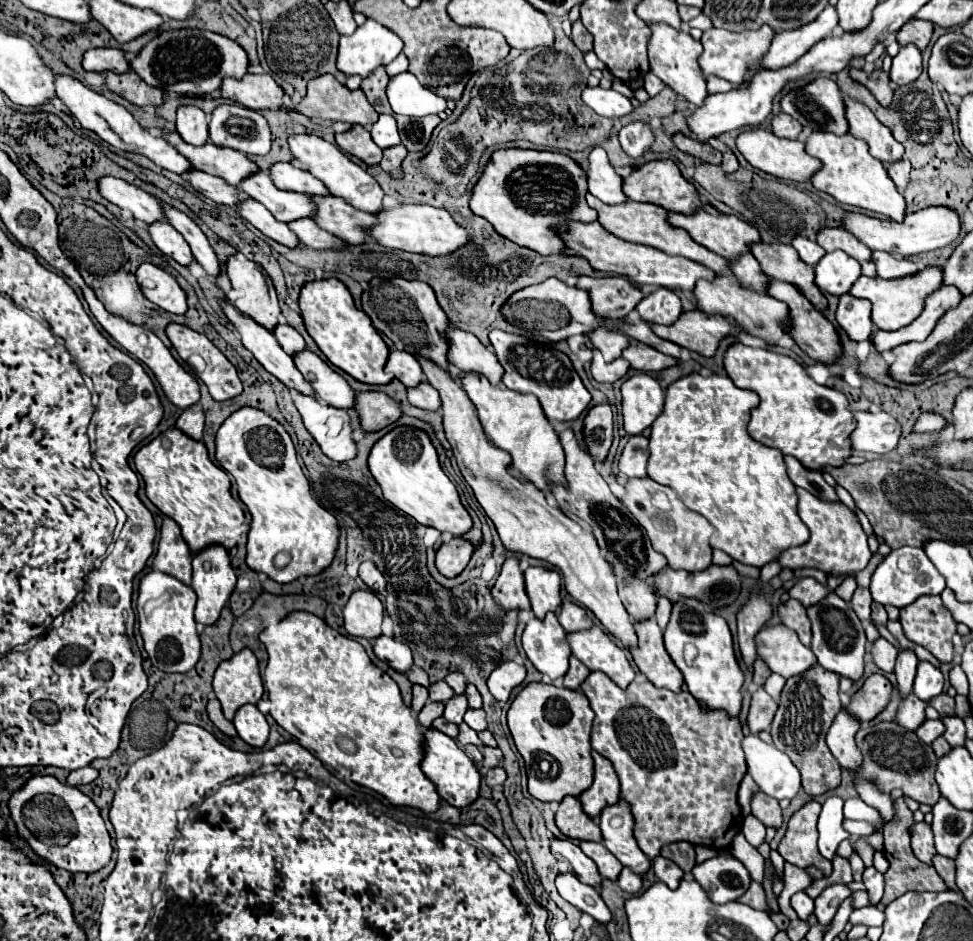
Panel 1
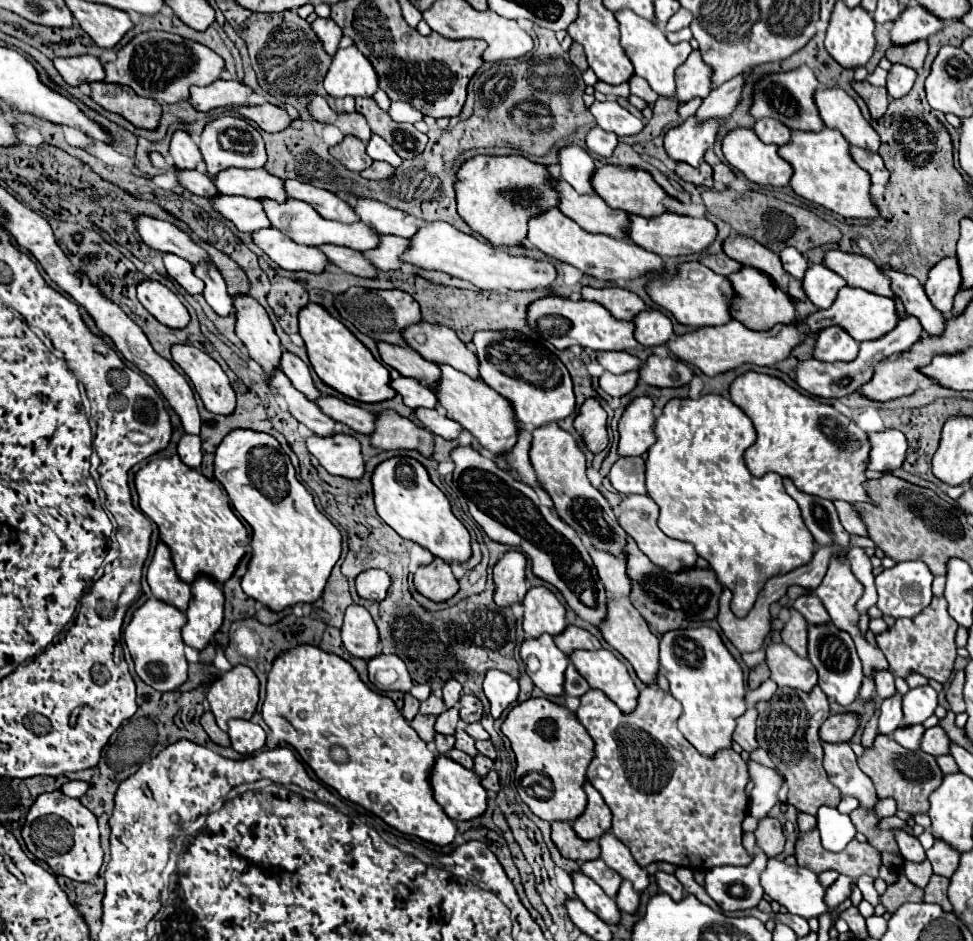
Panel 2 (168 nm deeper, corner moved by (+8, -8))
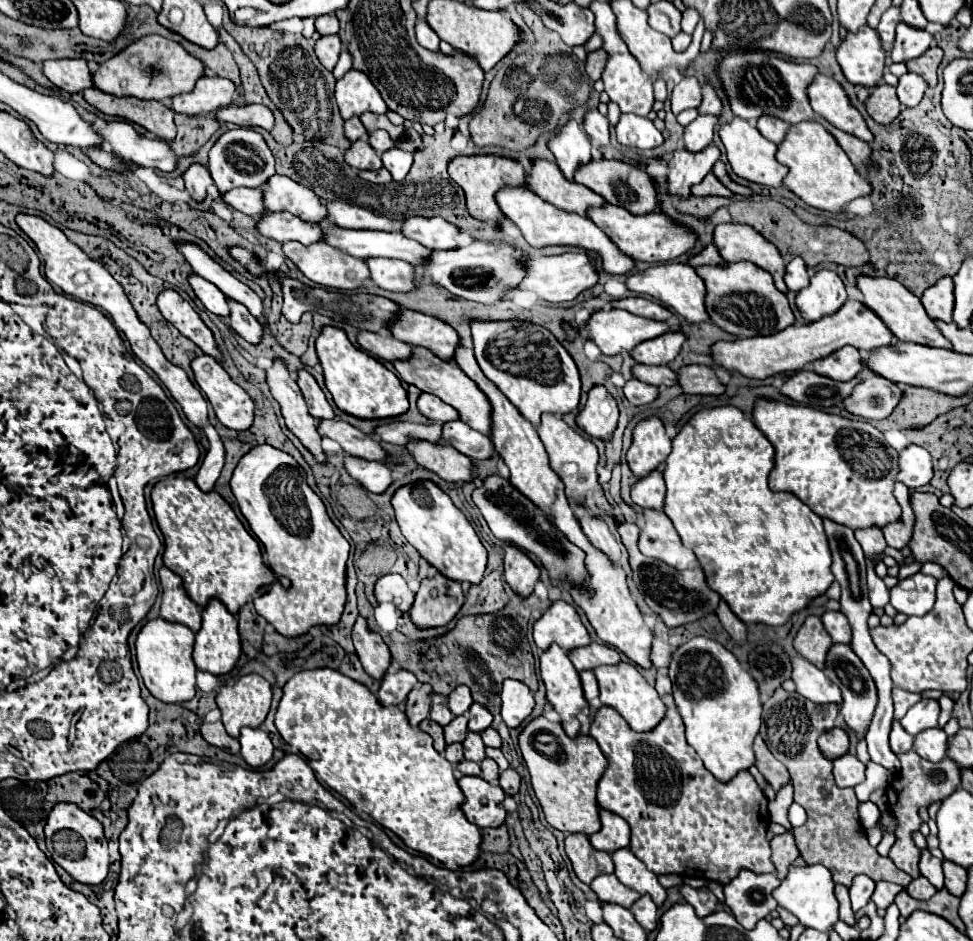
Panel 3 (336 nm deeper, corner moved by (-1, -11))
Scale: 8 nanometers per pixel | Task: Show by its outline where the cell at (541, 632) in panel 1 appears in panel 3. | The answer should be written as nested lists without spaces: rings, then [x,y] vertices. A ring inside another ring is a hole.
[[[551,645],[539,655],[541,679],[547,689],[547,699],[561,715],[565,733],[575,737],[579,733],[579,713],[589,713],[589,703],[583,697],[579,673],[559,645]]]

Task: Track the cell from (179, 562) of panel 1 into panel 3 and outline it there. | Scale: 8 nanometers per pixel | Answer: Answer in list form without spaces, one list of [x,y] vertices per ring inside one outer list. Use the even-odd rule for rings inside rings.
[[[165,565],[159,569],[159,577],[161,577],[161,587],[163,587],[161,617],[165,617],[167,621],[183,623],[191,631],[199,631],[199,627],[201,627],[201,607],[193,599],[189,599],[187,591],[183,589],[181,577],[175,575]]]

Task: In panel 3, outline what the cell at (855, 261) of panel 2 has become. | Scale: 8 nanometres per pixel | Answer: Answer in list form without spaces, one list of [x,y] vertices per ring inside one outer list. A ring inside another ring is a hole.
[[[859,275],[857,277],[857,287],[863,293],[867,307],[873,309],[893,331],[893,335],[899,341],[911,341],[911,343],[919,343],[919,345],[927,345],[927,347],[943,347],[943,349],[951,349],[949,341],[941,335],[941,331],[937,331],[935,323],[931,321],[931,317],[927,315],[927,311],[921,305],[921,299],[913,293],[909,293],[899,281],[889,279],[889,277],[871,277],[871,275]]]

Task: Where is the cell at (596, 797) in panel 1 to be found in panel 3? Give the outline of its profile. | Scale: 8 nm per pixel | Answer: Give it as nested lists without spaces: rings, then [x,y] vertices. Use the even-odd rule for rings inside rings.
[[[599,809],[599,817],[601,817],[601,829],[597,831],[597,835],[589,837],[591,845],[595,849],[607,851],[607,853],[613,853],[621,847],[627,847],[629,845],[627,821],[615,813],[607,811],[607,809]]]

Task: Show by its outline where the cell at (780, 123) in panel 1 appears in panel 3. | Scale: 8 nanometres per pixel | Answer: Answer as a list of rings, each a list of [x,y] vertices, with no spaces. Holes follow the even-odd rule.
[[[763,115],[761,119],[757,119],[757,129],[765,139],[779,145],[781,141],[785,141],[785,135],[789,131],[789,123],[781,121],[777,117],[771,117],[771,115]]]

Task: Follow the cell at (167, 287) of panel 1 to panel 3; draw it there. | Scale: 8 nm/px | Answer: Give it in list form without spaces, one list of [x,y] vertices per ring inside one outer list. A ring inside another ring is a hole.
[[[175,289],[161,291],[157,295],[157,307],[159,307],[161,315],[179,329],[181,335],[189,337],[195,345],[199,345],[203,349],[203,353],[215,357],[221,363],[221,355],[217,351],[213,333],[201,321],[201,317],[195,313],[195,309]]]

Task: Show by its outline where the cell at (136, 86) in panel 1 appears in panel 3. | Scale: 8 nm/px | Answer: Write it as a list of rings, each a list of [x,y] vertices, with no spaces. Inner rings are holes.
[[[95,87],[85,89],[83,97],[87,99],[87,103],[97,107],[101,113],[123,117],[131,123],[137,123],[163,141],[173,141],[177,135],[177,127],[173,123],[173,111],[169,111],[169,107],[165,107],[159,101],[141,101],[135,97],[115,97]]]

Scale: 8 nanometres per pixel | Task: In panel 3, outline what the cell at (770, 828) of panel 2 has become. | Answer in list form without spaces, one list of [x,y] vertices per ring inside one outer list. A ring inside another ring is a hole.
[[[785,831],[783,835],[775,835],[775,837],[771,839],[771,851],[773,851],[771,861],[773,861],[775,869],[777,869],[775,873],[777,873],[779,879],[783,879],[787,867],[799,857],[799,849],[797,849],[797,845],[795,845],[793,833]]]

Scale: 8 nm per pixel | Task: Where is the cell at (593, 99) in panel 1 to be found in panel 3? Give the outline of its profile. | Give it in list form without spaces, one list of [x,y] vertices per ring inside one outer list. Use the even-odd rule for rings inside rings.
[[[621,113],[617,125],[617,141],[621,145],[635,143],[639,149],[651,149],[663,143],[661,131],[647,117],[635,117],[631,113]]]

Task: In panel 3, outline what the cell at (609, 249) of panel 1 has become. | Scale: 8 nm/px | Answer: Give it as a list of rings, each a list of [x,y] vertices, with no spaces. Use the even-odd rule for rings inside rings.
[[[521,187],[501,189],[501,193],[497,193],[497,203],[499,203],[501,211],[521,229],[523,237],[527,239],[527,243],[531,247],[541,249],[541,247],[549,247],[549,245],[567,245],[567,247],[581,247],[585,251],[595,251],[601,257],[603,271],[607,271],[611,275],[625,275],[625,273],[633,271],[637,265],[637,261],[633,257],[625,255],[623,251],[619,251],[619,247],[613,245],[613,241],[591,219],[561,211],[527,189],[521,189]]]

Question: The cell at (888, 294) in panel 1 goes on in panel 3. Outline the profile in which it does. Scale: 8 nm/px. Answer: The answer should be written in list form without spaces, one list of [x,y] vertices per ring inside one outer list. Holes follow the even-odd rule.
[[[845,301],[841,309],[833,315],[827,315],[819,321],[805,323],[805,325],[791,325],[779,333],[765,335],[765,337],[751,337],[751,339],[733,339],[733,341],[717,341],[711,347],[711,357],[717,365],[725,367],[727,371],[737,371],[749,379],[767,379],[771,375],[783,371],[799,371],[807,363],[817,361],[825,355],[831,355],[843,345],[853,345],[859,351],[871,353],[877,347],[885,347],[893,343],[891,329],[877,317],[865,303],[861,301]]]

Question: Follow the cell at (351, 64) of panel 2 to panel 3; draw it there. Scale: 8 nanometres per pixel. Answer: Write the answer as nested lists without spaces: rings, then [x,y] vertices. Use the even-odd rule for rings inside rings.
[[[351,69],[341,79],[337,79],[335,101],[339,105],[343,119],[361,115],[363,111],[373,111],[373,113],[387,111],[387,105],[381,99],[381,95],[379,95],[377,87],[373,85],[373,81],[369,79],[369,75],[359,69]]]

